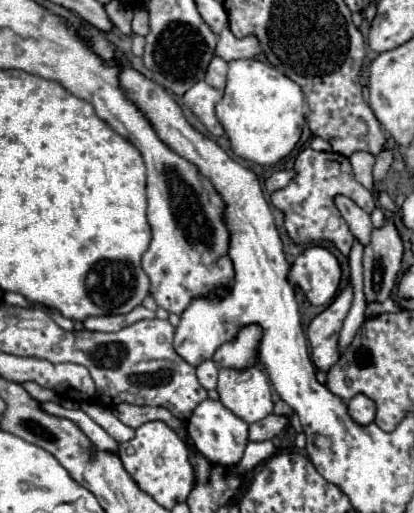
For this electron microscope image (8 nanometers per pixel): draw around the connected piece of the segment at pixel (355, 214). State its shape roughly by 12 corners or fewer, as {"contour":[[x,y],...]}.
{"contour":[[334,197],[354,237],[366,245],[372,221],[352,199]]}

